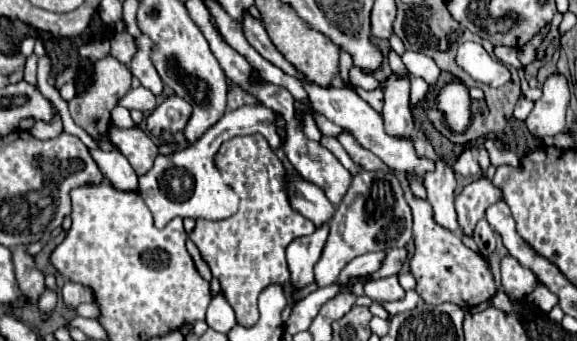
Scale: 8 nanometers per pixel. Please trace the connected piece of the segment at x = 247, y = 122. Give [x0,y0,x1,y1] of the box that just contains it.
[138,103,282,227]

